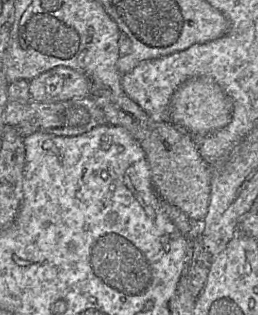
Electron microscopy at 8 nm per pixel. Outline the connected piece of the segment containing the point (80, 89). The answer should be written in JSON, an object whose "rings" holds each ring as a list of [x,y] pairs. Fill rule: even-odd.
{"rings":[[[65,66],[54,67],[29,81],[31,100],[67,101],[89,97],[91,83],[82,73]]]}

